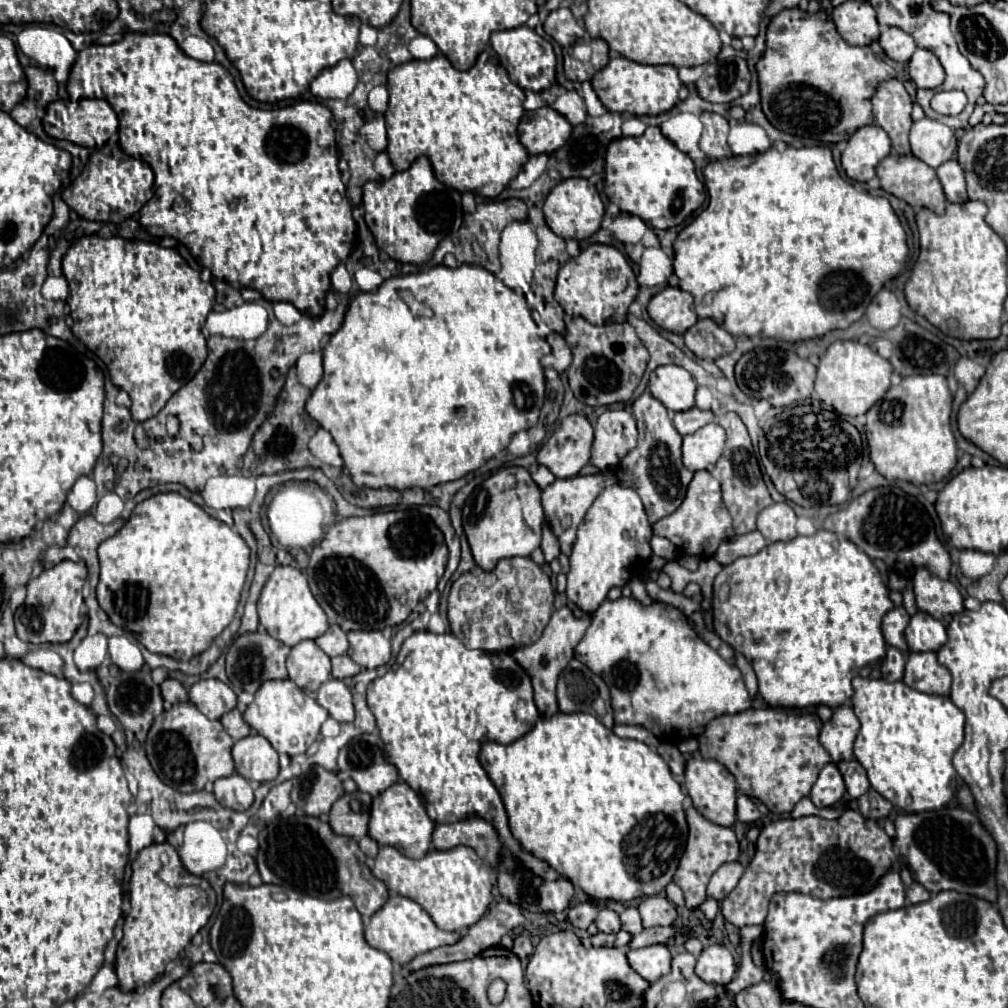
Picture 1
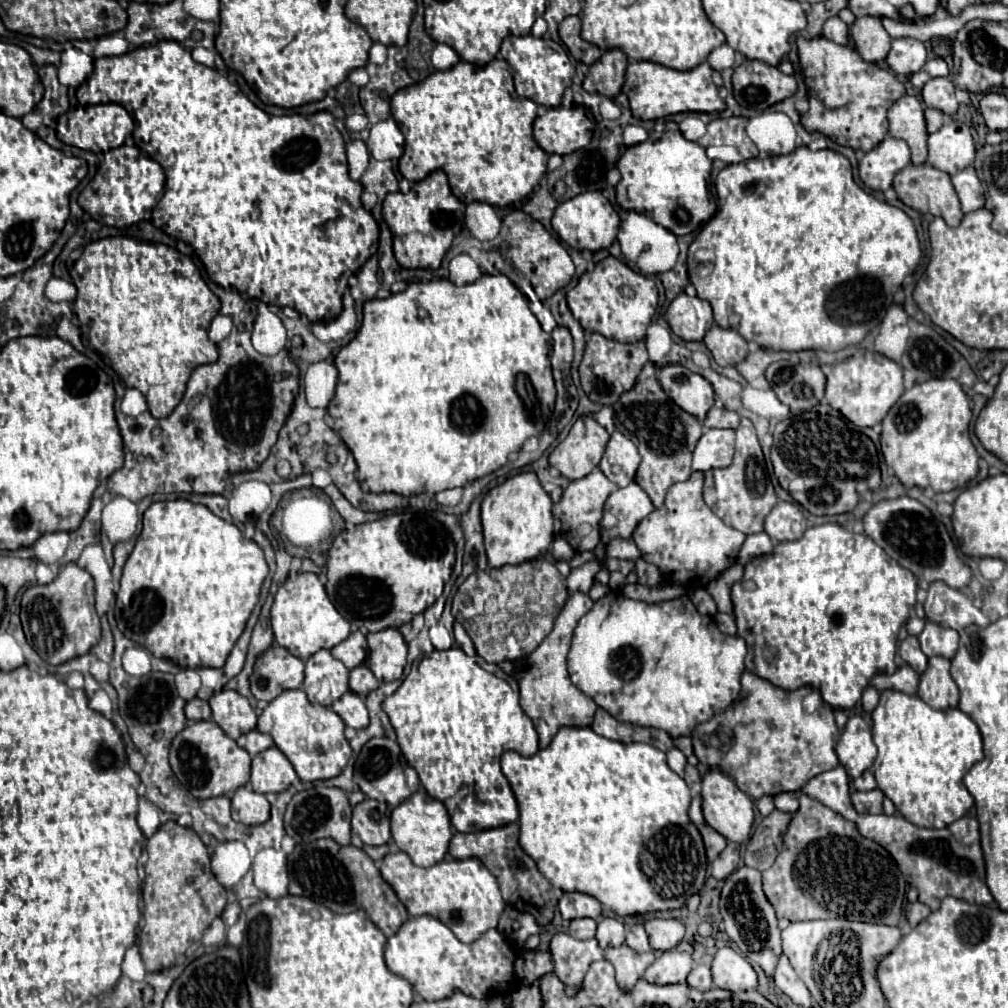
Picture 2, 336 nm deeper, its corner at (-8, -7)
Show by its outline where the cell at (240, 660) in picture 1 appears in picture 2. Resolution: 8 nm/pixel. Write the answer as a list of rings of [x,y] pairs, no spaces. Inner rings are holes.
[[[269,647],[257,657],[249,677],[253,697],[273,701],[285,689],[299,689],[303,683],[303,667],[303,661],[285,647]]]

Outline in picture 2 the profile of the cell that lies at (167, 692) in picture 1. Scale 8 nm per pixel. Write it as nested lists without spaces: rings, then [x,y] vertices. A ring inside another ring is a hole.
[[[195,697],[191,701],[187,701],[185,705],[185,715],[189,721],[201,721],[201,719],[211,719],[211,709],[209,709],[209,703]]]

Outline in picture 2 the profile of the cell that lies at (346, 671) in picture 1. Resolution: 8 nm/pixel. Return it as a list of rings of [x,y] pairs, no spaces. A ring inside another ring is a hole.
[[[359,665],[355,669],[351,669],[349,673],[349,689],[355,691],[357,695],[365,697],[367,693],[371,693],[373,689],[377,689],[377,679],[371,673],[371,669],[367,665]]]

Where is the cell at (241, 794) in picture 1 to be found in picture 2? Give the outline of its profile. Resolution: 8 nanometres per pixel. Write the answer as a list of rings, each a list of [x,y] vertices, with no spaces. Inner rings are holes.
[[[239,787],[231,799],[231,815],[243,825],[259,825],[269,819],[269,801],[249,787]]]

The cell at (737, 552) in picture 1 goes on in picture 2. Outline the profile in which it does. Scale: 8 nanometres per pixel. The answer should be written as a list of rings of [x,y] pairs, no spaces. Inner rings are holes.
[[[767,533],[749,535],[749,537],[745,539],[745,543],[743,543],[741,551],[739,551],[737,561],[739,561],[741,565],[747,565],[751,559],[771,553],[771,549],[773,549],[773,543],[771,543],[771,539],[769,539],[769,535],[767,535]]]

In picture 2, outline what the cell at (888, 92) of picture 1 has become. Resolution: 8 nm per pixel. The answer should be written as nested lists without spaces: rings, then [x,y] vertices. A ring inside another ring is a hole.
[[[903,95],[893,103],[887,113],[891,137],[903,139],[911,149],[911,161],[915,165],[925,163],[927,159],[927,129],[923,117],[923,105],[917,97]]]

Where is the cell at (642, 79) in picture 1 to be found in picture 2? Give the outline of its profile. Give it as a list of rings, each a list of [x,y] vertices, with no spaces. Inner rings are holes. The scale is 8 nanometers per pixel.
[[[631,61],[627,65],[623,93],[629,99],[629,107],[635,119],[649,121],[661,119],[681,111],[697,111],[697,113],[719,113],[725,109],[723,99],[719,97],[719,89],[713,83],[713,69],[709,63],[701,63],[689,71],[677,71],[663,67],[651,61]]]

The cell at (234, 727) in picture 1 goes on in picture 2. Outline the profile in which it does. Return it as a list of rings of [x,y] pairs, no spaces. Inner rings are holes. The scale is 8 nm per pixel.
[[[257,729],[249,731],[249,733],[243,733],[239,739],[237,739],[237,745],[247,749],[247,753],[253,757],[257,753],[261,753],[263,749],[269,749],[273,745],[273,739],[267,735],[267,733],[261,733]]]

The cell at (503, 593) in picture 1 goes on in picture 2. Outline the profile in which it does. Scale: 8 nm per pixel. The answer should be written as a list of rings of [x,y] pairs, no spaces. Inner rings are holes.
[[[547,559],[477,571],[459,585],[453,597],[453,617],[473,639],[477,655],[487,663],[517,661],[533,653],[551,633],[569,597],[567,579]]]

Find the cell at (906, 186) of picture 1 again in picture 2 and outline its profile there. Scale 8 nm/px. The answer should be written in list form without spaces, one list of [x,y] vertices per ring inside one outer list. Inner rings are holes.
[[[927,163],[923,165],[907,165],[905,169],[901,169],[895,179],[893,179],[893,189],[897,191],[897,197],[913,207],[915,211],[921,211],[921,213],[931,213],[931,215],[939,215],[947,221],[947,225],[955,227],[961,223],[963,219],[963,211],[961,211],[961,205],[959,205],[959,199],[957,199],[957,193],[951,185],[951,177]]]

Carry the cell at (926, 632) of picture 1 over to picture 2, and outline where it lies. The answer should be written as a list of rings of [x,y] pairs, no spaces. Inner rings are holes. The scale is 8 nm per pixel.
[[[927,621],[923,633],[919,635],[919,643],[921,643],[921,651],[927,657],[947,657],[953,659],[955,651],[957,651],[957,643],[959,643],[959,635],[955,629],[949,627],[941,627],[937,623]]]

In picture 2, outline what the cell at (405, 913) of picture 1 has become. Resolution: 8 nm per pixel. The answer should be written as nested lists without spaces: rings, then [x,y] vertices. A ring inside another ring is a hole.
[[[421,915],[421,917],[409,917],[399,931],[387,939],[385,945],[385,963],[387,967],[407,979],[415,991],[427,999],[427,1001],[439,1001],[449,997],[455,989],[461,989],[463,993],[483,999],[491,993],[505,995],[511,991],[511,981],[515,977],[513,963],[517,959],[515,945],[501,935],[497,929],[489,929],[483,937],[477,941],[465,945],[461,943],[451,929],[441,923],[437,917]],[[503,983],[503,989],[493,989]]]

